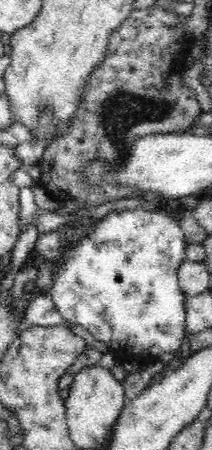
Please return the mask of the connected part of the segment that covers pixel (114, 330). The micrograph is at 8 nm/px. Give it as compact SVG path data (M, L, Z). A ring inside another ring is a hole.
M135 208L109 212L93 222L89 235L75 243L66 243L60 230L40 234L34 249L45 260L51 260L57 268L49 294L65 322L81 325L95 339L103 341L119 363L138 359L138 363L145 367L160 361L159 357L163 353L178 354L183 339L188 335L185 329L187 294L181 289L177 275L179 266L186 260L187 244L179 222L166 210Z

